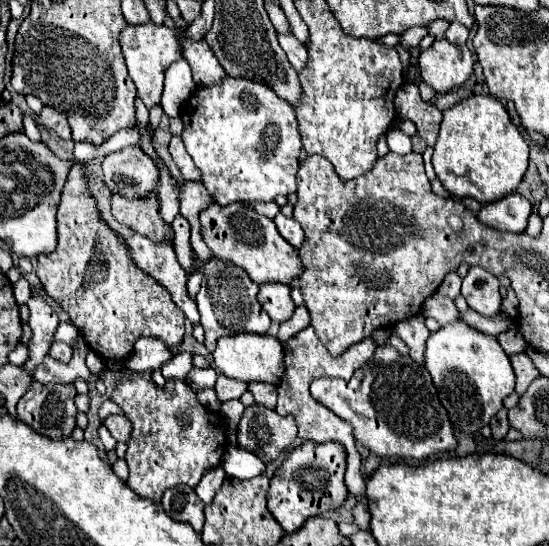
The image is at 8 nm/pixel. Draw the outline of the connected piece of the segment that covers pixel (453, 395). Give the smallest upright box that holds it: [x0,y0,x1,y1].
[424,322,514,434]

